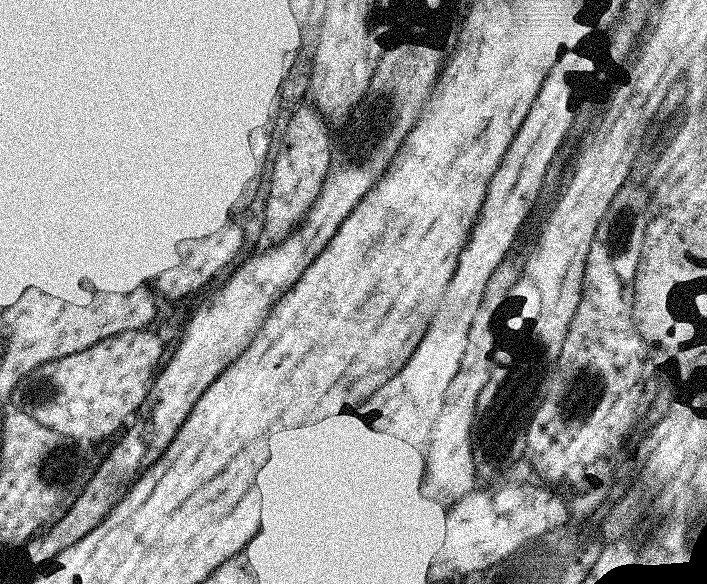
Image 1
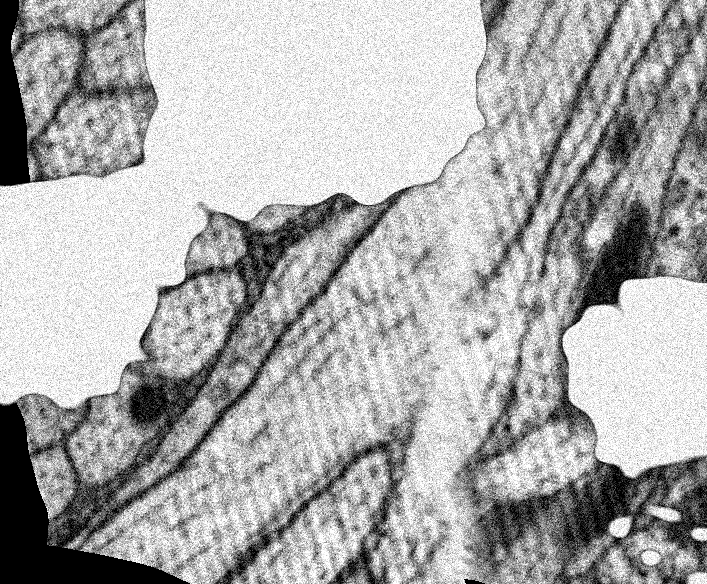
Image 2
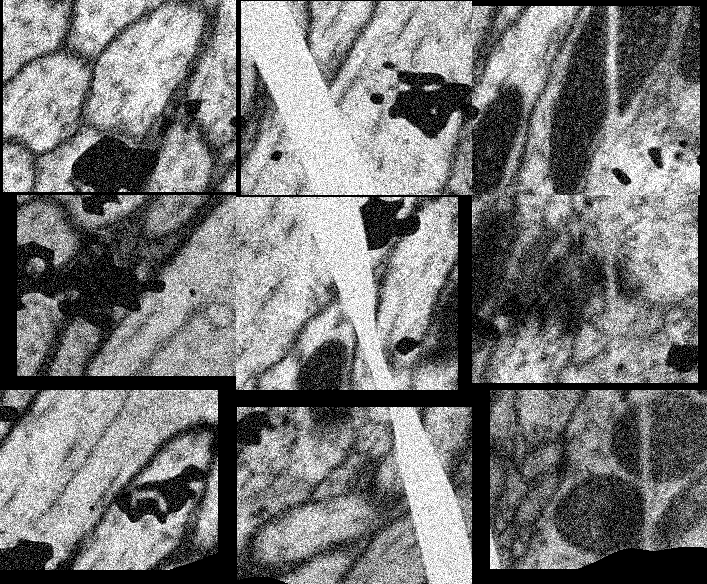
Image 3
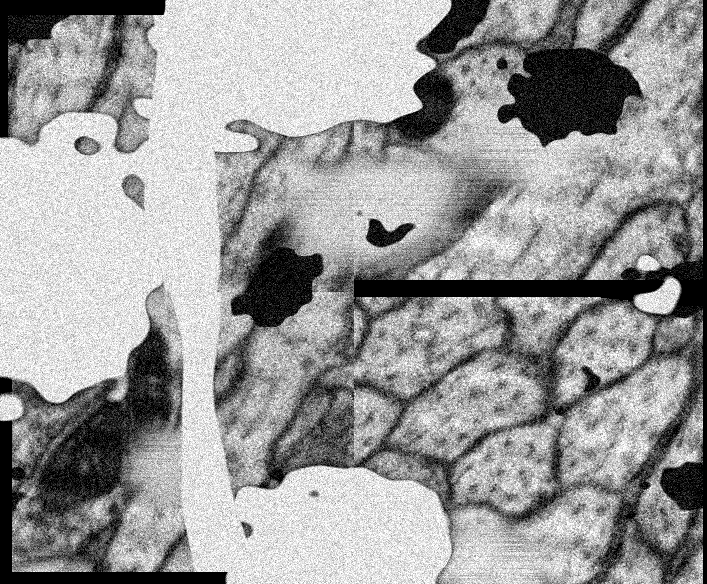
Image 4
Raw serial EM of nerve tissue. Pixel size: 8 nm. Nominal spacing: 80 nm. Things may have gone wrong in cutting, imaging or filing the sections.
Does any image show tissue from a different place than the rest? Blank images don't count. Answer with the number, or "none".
none

